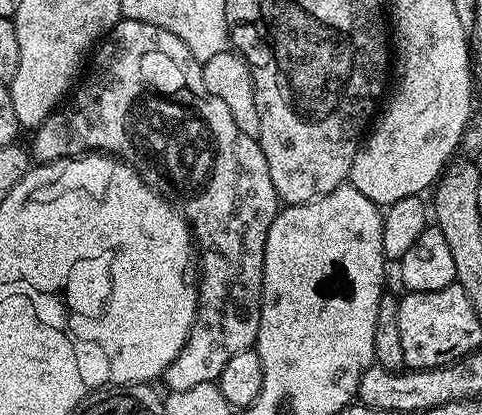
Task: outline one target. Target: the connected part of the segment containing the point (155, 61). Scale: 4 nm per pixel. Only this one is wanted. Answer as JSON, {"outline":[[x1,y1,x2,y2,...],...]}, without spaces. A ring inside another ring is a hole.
{"outline":[[119,21,93,50,84,76,65,104,55,109,43,125,33,130,32,137,32,157,38,163,93,153,110,154,128,163,128,151,144,141,172,143,171,174,184,175,180,177,184,187,177,189,173,196,196,242,200,276,197,278,198,309,194,313,190,334,180,355,176,355,166,369,164,382,170,393,217,382,224,367,228,367,228,359,232,359,232,355,240,355,257,342,262,306,264,243,280,202,276,187,272,187,272,175,268,175,264,151,255,138,244,135,244,131,236,127,228,107,224,107,220,99,208,95,202,82,201,64,192,51,188,51,188,47,184,47,172,31,164,31,143,21]]}

